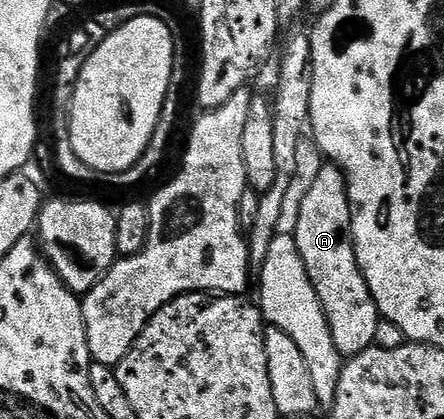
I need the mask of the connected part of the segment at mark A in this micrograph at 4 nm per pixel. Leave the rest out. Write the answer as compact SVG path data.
M324 163L317 171L312 186L305 191L300 201L294 236L302 255L302 263L306 263L310 283L314 283L314 291L330 323L334 347L338 347L341 357L356 357L362 351L373 348L378 323L382 318L370 287L358 267L352 246L352 204L348 198L348 184L344 172L337 165Z

